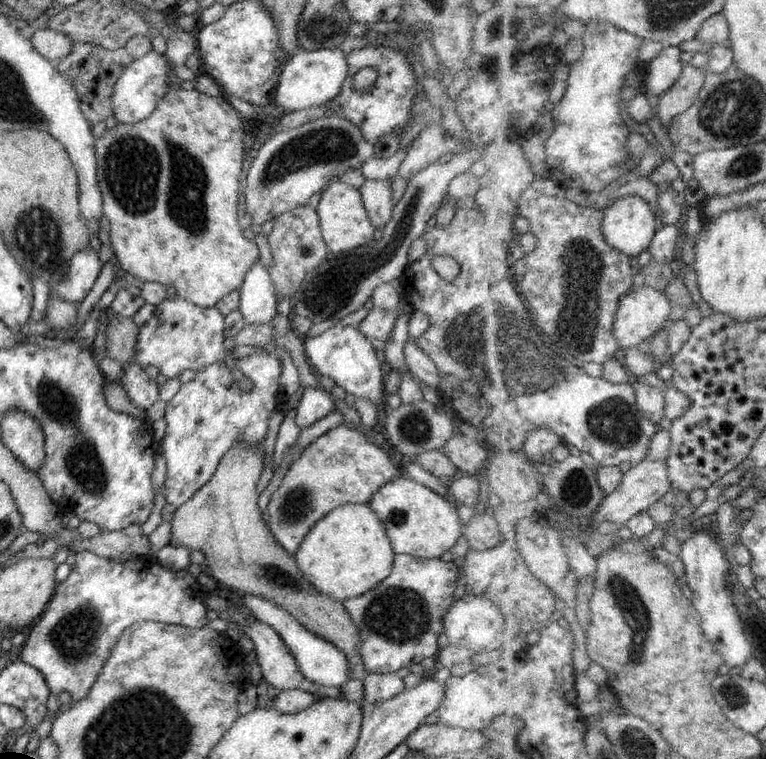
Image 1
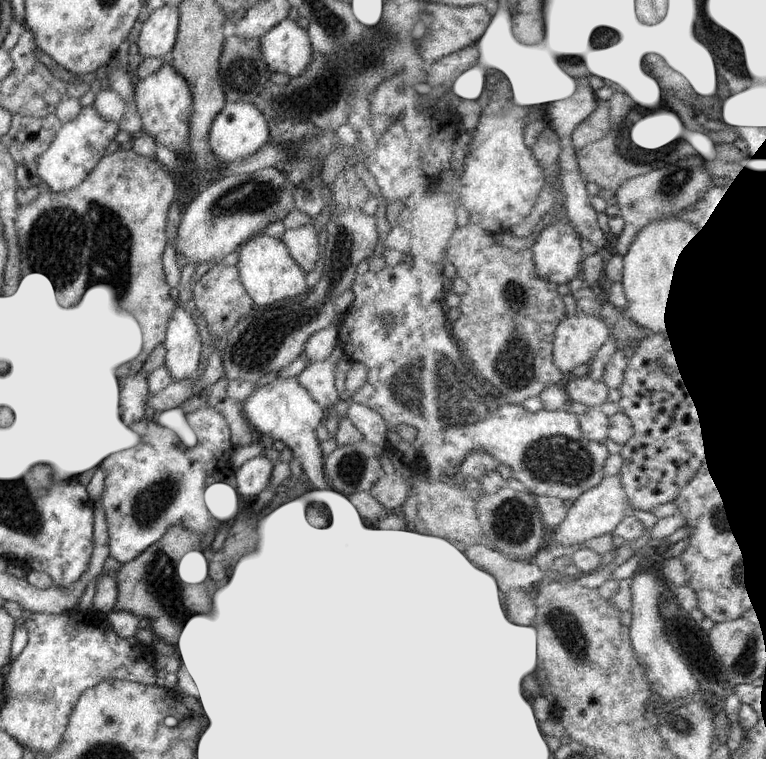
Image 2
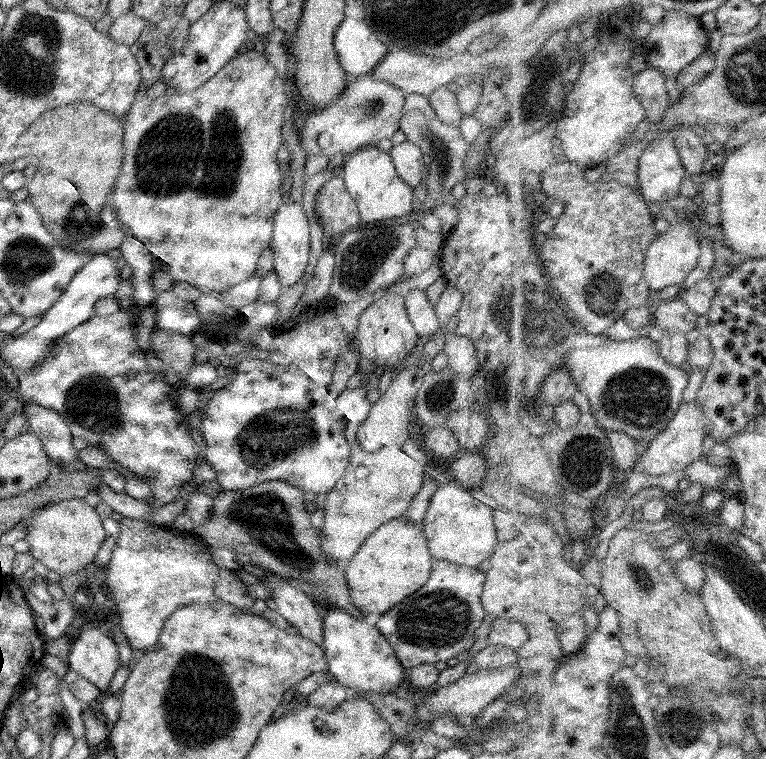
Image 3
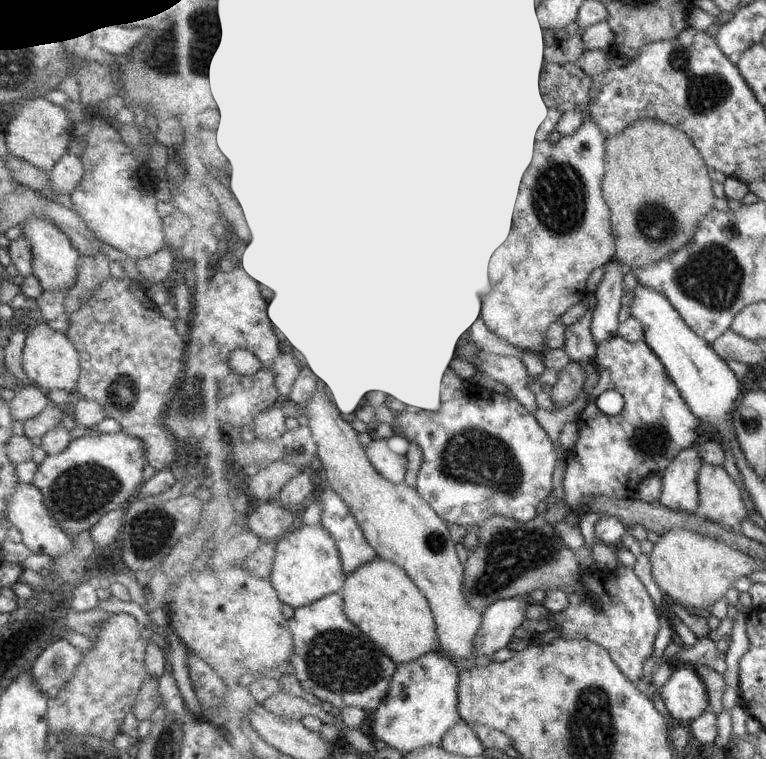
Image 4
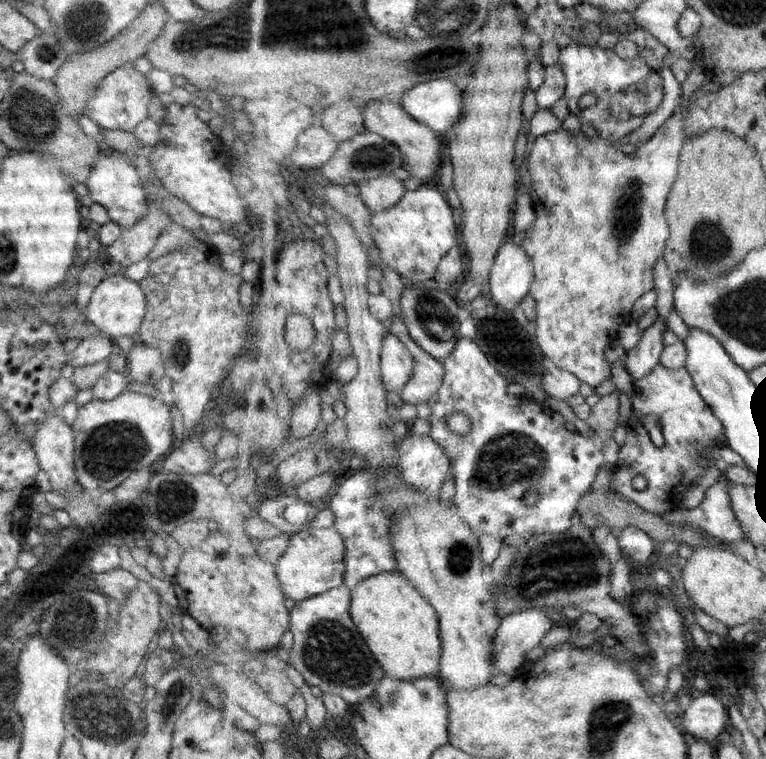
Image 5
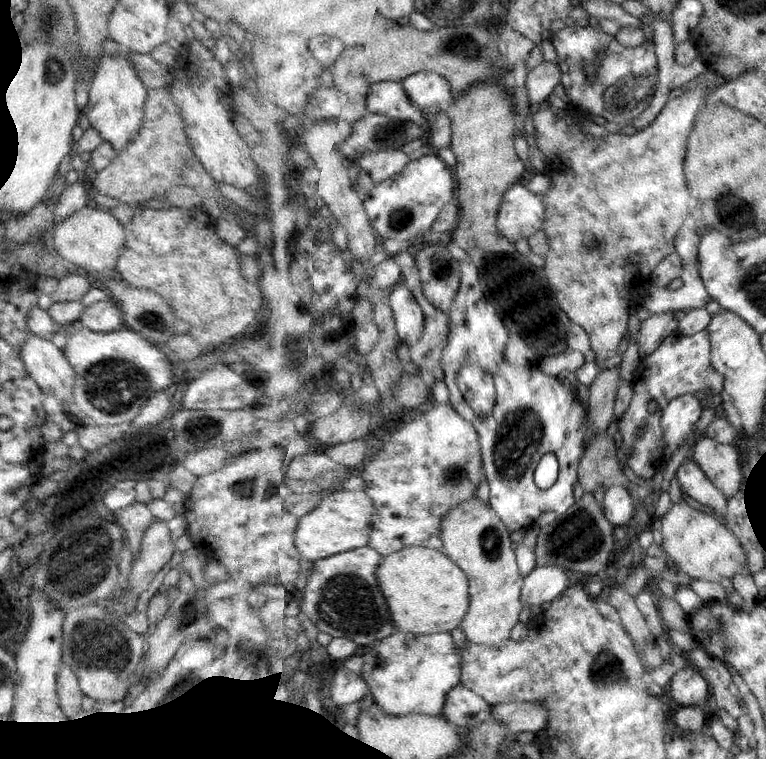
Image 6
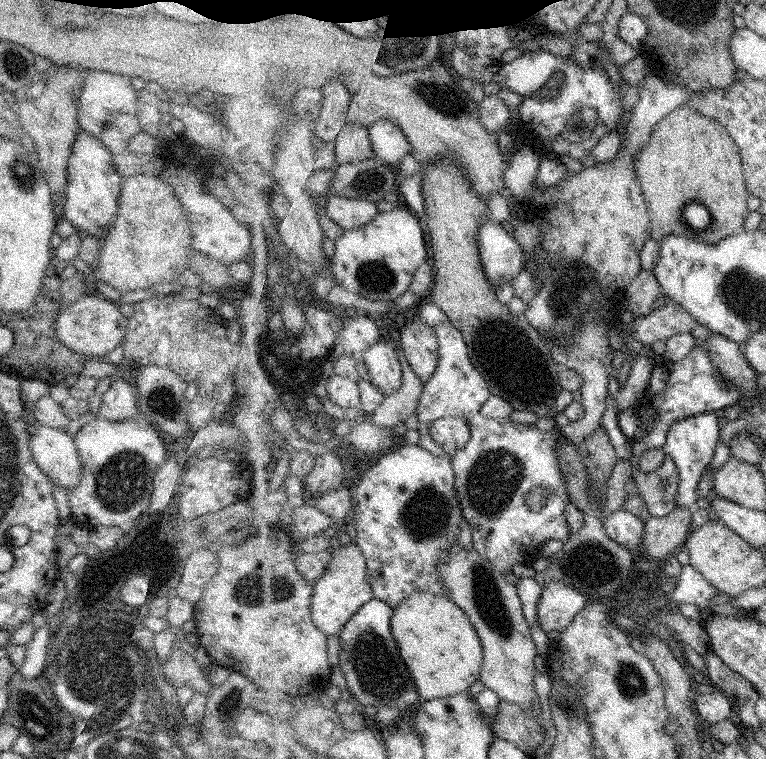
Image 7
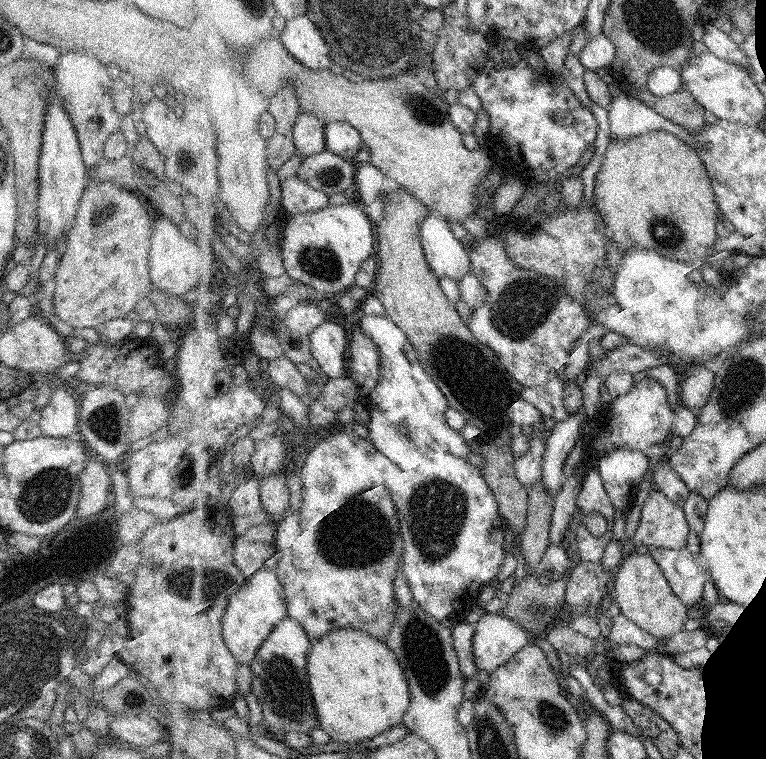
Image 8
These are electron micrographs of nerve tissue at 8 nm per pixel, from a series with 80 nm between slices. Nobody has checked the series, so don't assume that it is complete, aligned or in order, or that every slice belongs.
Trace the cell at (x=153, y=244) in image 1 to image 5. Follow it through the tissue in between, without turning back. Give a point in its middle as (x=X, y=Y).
(x=599, y=229)

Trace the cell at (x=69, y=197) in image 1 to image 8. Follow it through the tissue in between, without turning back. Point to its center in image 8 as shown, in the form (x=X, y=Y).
(x=655, y=192)

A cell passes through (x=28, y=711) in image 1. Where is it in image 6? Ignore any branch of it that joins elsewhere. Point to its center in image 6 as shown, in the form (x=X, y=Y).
(x=690, y=688)

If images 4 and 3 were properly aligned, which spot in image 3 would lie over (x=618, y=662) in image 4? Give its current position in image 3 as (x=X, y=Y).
(x=160, y=622)

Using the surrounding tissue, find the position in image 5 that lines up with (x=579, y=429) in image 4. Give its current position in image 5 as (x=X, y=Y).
(x=620, y=443)

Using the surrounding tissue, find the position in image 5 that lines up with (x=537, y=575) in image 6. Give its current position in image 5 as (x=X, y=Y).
(x=520, y=612)

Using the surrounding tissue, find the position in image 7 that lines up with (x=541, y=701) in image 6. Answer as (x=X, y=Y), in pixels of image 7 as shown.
(x=574, y=742)

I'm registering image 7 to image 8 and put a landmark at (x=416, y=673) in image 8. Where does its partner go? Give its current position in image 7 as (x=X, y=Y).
(x=490, y=631)

